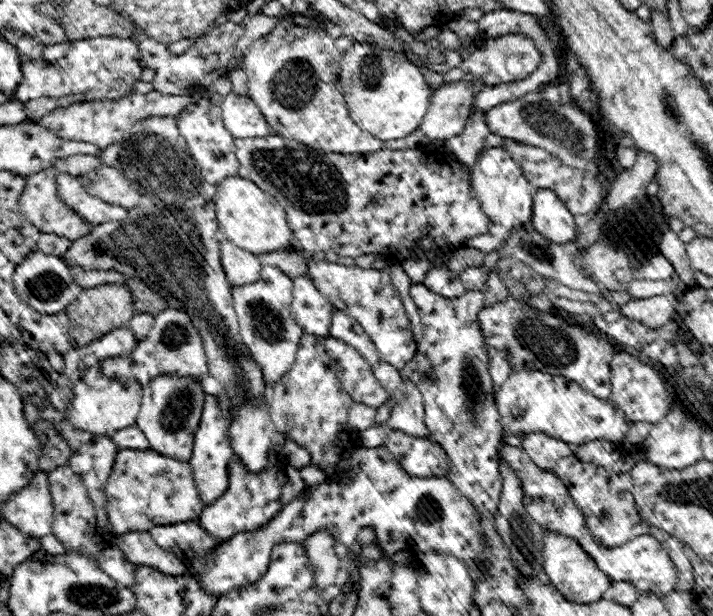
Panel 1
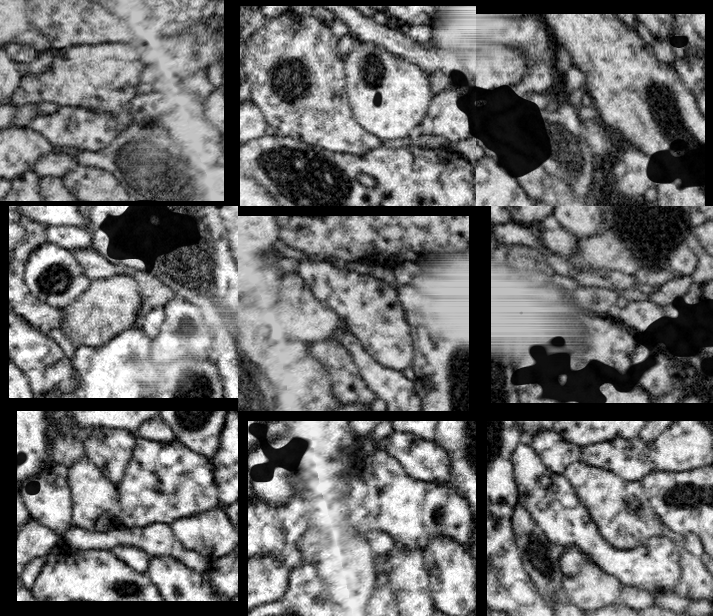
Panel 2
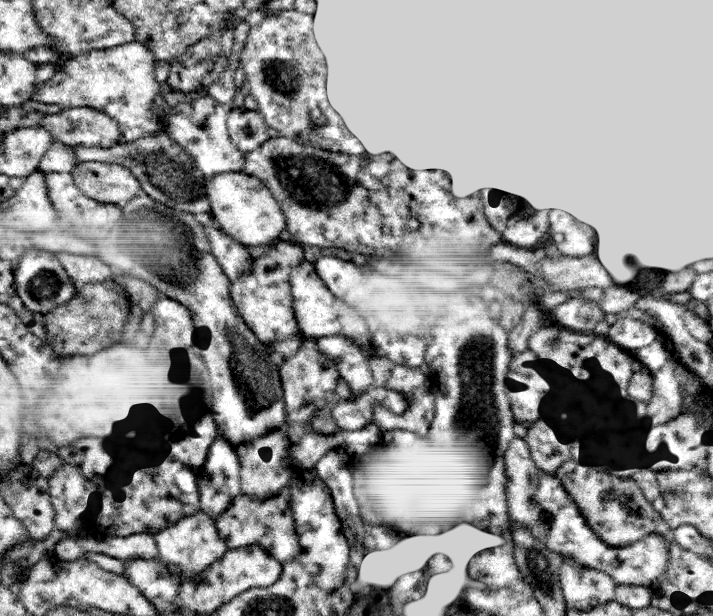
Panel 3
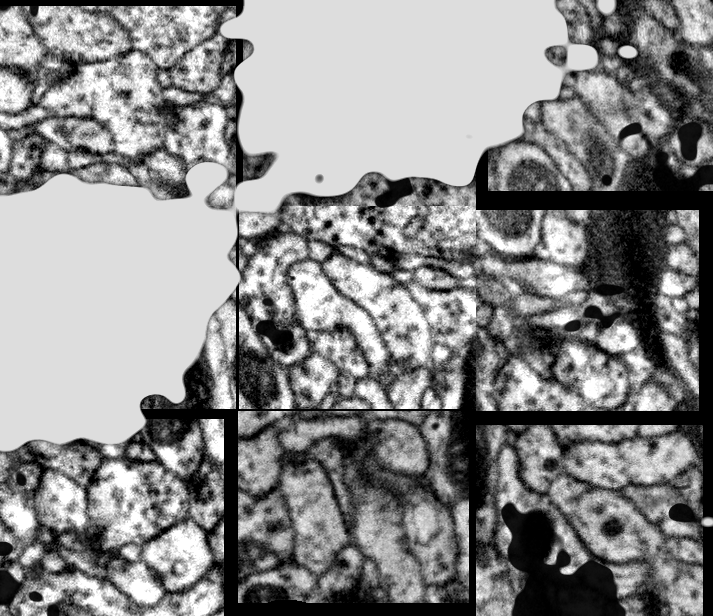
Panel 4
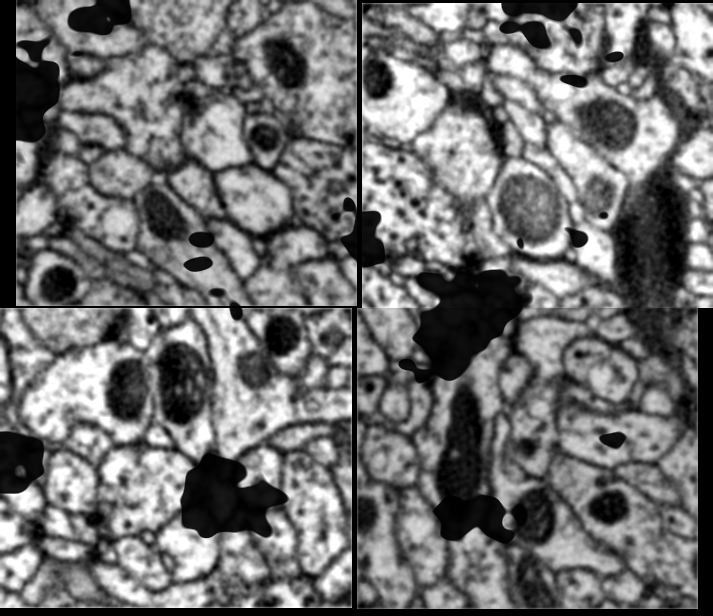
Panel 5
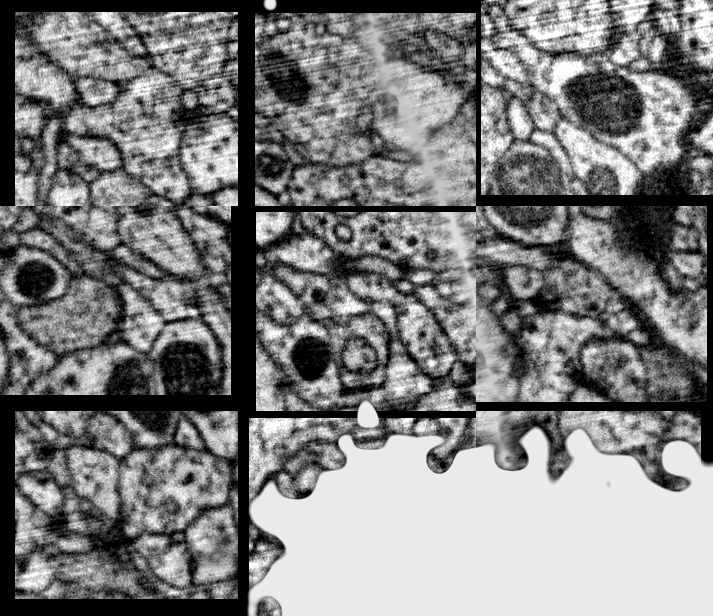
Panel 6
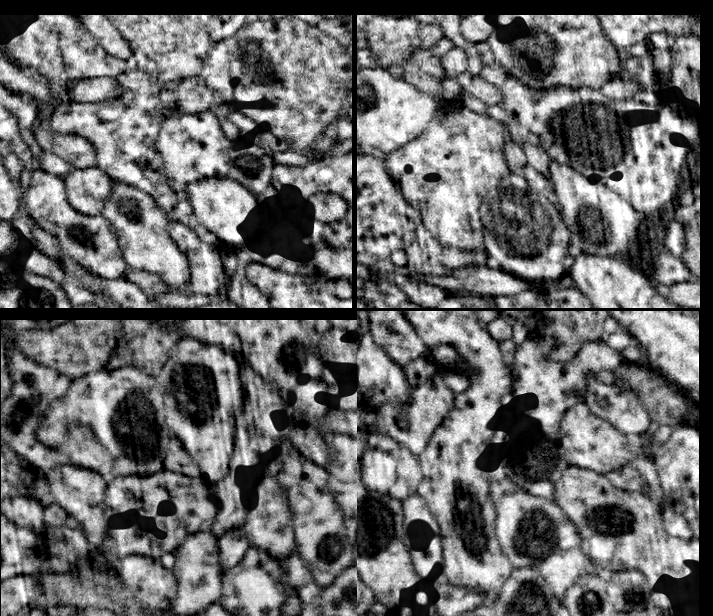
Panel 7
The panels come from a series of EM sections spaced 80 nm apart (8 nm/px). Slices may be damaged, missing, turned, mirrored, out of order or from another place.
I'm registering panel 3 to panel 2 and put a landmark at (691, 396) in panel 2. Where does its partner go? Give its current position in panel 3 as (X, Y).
(678, 411)

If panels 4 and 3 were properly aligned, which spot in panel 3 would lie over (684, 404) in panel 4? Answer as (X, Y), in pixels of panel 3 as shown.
(699, 400)

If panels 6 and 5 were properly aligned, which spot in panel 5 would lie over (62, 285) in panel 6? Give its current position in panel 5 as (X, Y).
(83, 291)

